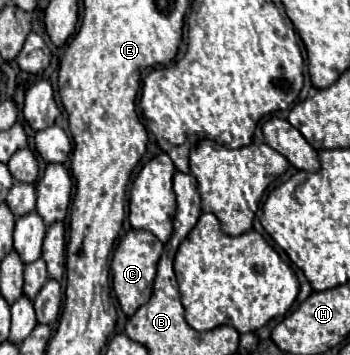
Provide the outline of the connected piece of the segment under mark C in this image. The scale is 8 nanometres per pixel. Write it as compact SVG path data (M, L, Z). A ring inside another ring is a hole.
M130 230L126 236L122 236L114 256L112 256L112 286L116 292L116 298L120 302L122 312L130 318L142 304L150 300L152 286L154 286L154 276L156 276L156 266L162 254L162 242L146 232L146 230Z

